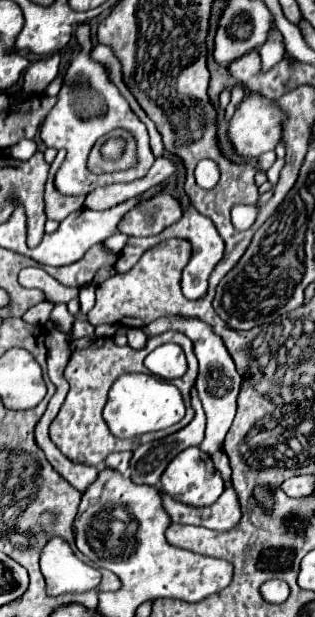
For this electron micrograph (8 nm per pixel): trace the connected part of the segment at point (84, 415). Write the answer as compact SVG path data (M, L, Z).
M163 333L163 335L155 335L147 339L147 345L143 349L131 349L129 345L123 347L113 343L113 339L95 339L87 349L83 351L73 351L70 360L65 368L64 376L71 385L71 391L67 394L67 399L59 411L59 415L55 417L53 425L51 425L51 441L57 445L57 449L61 449L61 453L65 453L65 457L69 459L77 459L85 465L99 465L103 463L109 453L113 451L133 451L137 449L141 443L147 443L151 439L157 439L157 433L145 433L143 437L131 437L131 439L117 439L109 429L107 423L103 421L103 407L107 403L107 393L111 389L111 385L115 383L115 379L121 373L149 373L149 369L143 365L143 359L159 345L175 341L177 345L181 345L181 349L187 355L187 373L179 379L175 379L173 383L179 387L179 391L183 393L183 401L189 403L189 389L195 383L197 377L197 359L193 357L193 349L191 349L191 341L183 335L183 333Z

